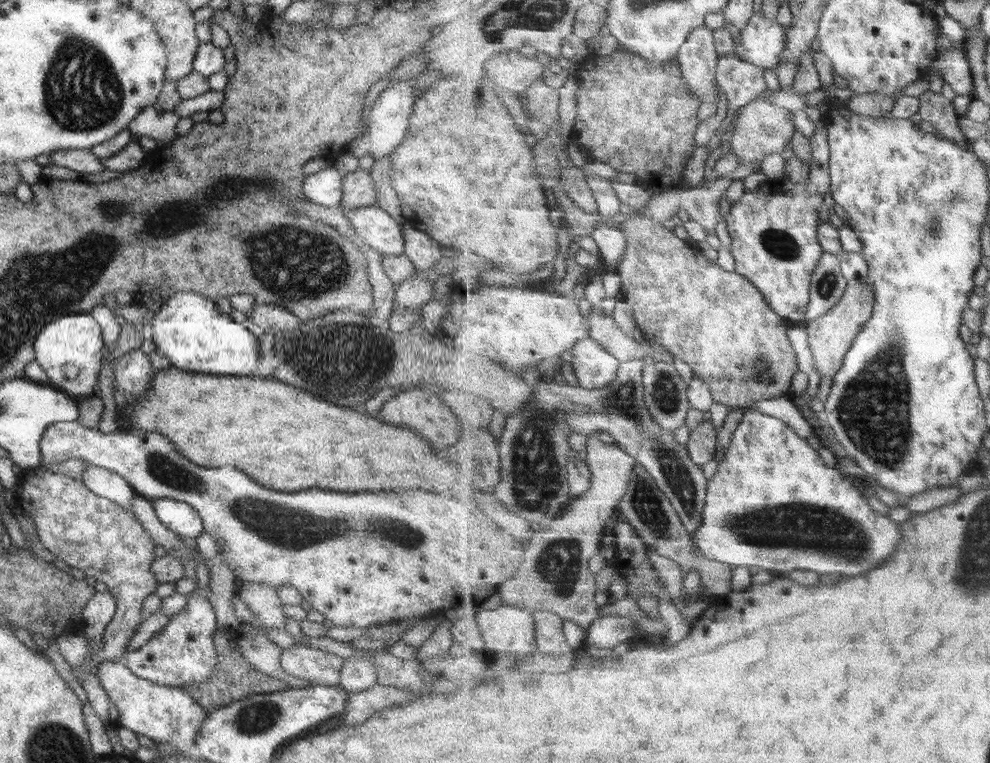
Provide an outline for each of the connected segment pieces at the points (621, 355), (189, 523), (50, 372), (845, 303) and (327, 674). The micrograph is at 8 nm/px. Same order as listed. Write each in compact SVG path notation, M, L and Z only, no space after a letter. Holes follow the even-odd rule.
M594 306L588 317L590 322L590 336L593 337L605 350L616 356L620 362L651 356L653 343L648 340L637 340L617 326L613 318L607 316L598 306Z
M169 498L150 503L160 523L177 536L196 538L203 531L201 517L189 504L179 500L169 500Z
M77 313L52 320L35 336L33 350L34 361L49 377L50 386L77 397L87 396L94 391L105 353L99 325L90 314ZM65 365L74 365L79 369L75 379L69 380L63 375L61 369Z
M860 281L848 283L845 294L825 316L808 322L806 332L808 344L813 354L813 367L820 376L834 377L844 366L849 349L855 343L857 335L872 317L875 304L875 293L870 284Z
M300 644L282 649L279 657L281 668L288 675L328 687L338 684L343 661L332 653Z

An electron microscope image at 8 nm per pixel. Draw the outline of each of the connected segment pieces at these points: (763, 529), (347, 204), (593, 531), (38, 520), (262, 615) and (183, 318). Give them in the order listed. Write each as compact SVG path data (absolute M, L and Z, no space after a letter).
M755 408L747 409L730 441L717 474L708 482L704 523L692 535L706 559L735 567L755 566L780 576L797 569L859 576L881 566L897 550L901 542L900 524L875 512L867 503L866 490L856 478L825 466L818 450L811 448L786 422Z
M357 167L342 177L341 211L376 204L376 188L370 177L370 171Z
M592 439L587 446L586 462L593 473L592 487L571 500L562 514L546 527L536 530L532 540L525 546L526 553L519 572L498 587L494 602L532 613L543 610L554 612L588 630L593 621L599 618L596 601L599 590L596 574L590 570L590 560L605 541L609 519L619 511L637 461L618 442L604 444Z
M39 469L24 470L16 476L13 489L17 507L31 518L41 546L69 567L103 583L114 598L114 615L104 628L102 649L90 658L94 674L98 664L123 658L127 652L126 642L142 620L141 602L157 586L150 570L155 544L129 511L95 496L79 479Z
M243 583L237 585L237 594L255 616L254 624L261 631L263 628L284 629L283 603L275 588L261 583Z
M176 292L153 314L149 326L155 351L165 356L171 367L215 376L247 376L257 373L260 360L258 340L242 324L220 313L212 299L195 292Z

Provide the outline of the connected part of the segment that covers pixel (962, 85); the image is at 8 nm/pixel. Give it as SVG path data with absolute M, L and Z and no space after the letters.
M956 44L947 52L939 52L941 77L949 83L956 95L974 98L973 76L966 55L966 44Z

